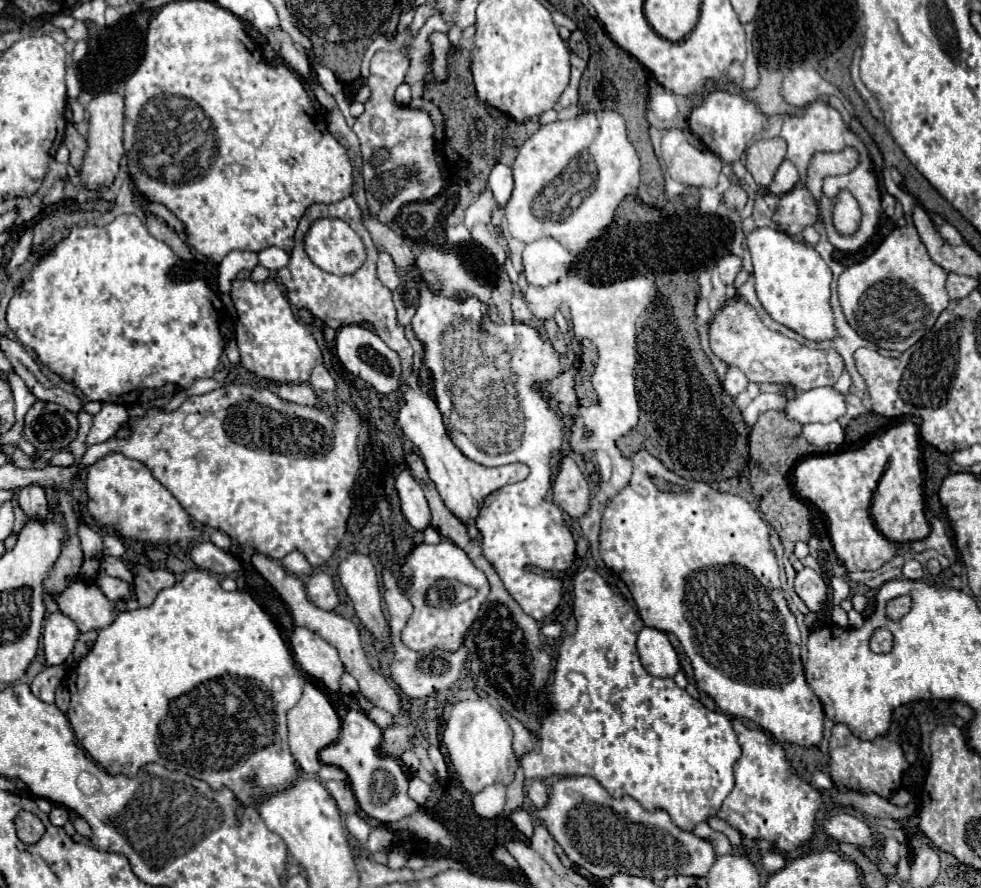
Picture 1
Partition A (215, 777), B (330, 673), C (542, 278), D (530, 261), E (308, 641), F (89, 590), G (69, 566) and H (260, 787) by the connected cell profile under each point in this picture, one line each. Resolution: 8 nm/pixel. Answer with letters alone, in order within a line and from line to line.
A H
B E
C D
F
G

